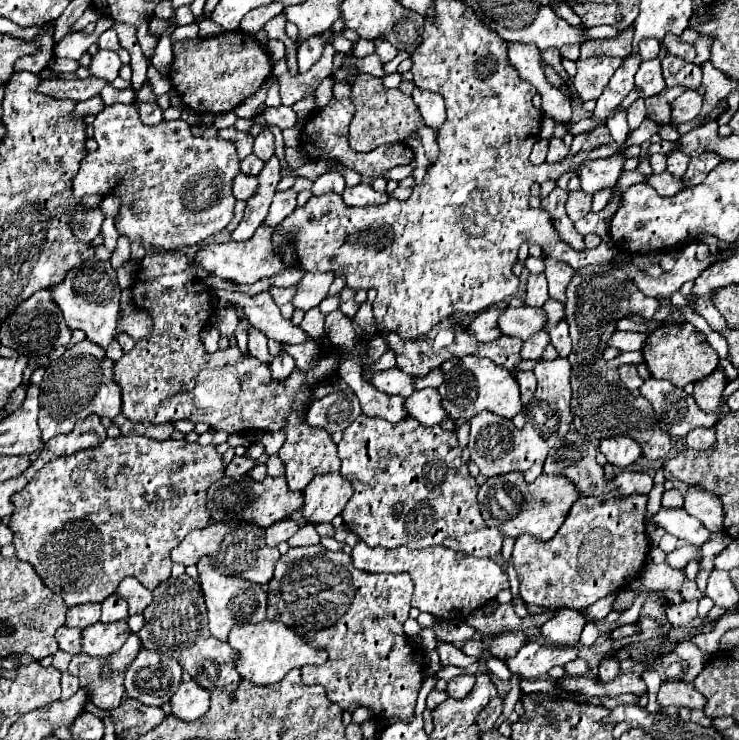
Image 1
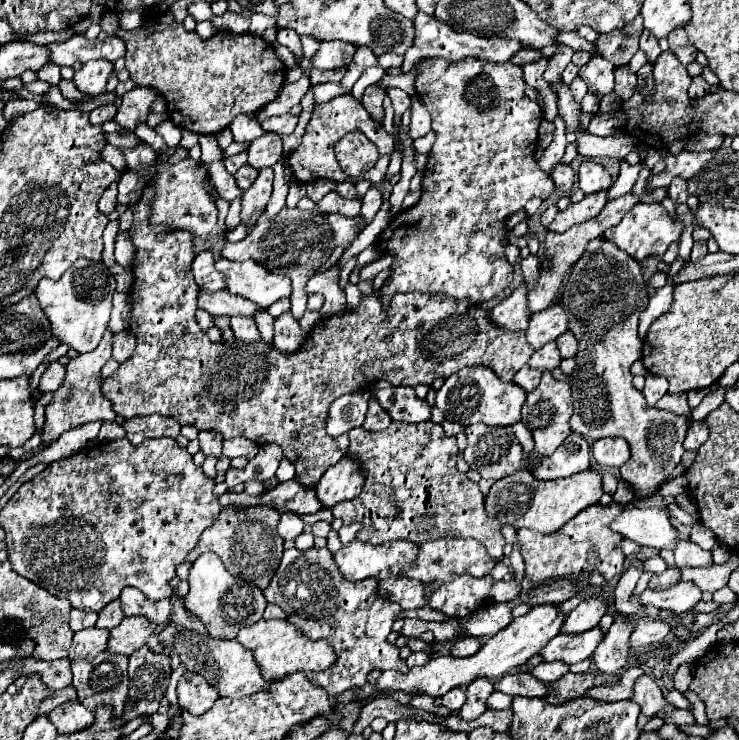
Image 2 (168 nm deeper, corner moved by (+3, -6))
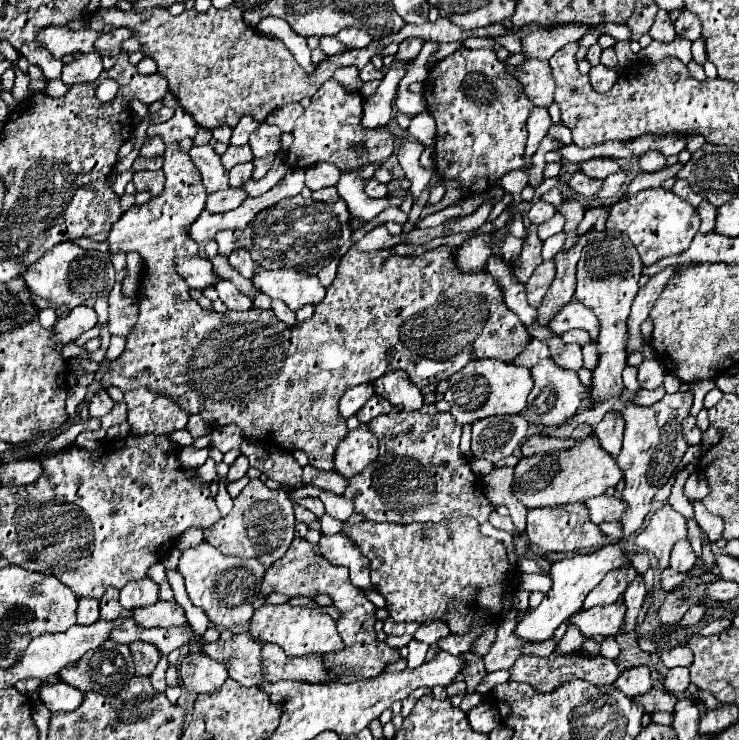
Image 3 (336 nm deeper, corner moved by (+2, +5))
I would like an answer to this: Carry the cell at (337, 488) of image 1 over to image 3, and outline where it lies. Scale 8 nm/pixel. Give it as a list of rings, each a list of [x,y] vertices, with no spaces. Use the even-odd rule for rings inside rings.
[[[360,423],[354,431],[348,431],[344,441],[336,449],[334,471],[344,477],[354,477],[378,457],[378,439],[370,433],[366,423]]]

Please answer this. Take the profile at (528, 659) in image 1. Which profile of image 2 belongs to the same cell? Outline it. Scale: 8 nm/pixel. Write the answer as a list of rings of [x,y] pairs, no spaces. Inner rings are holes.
[[[599,628],[581,632],[581,634],[557,634],[541,652],[541,660],[543,662],[565,662],[565,664],[577,664],[585,658],[591,658],[593,650],[597,648],[597,644],[601,642],[605,634]]]

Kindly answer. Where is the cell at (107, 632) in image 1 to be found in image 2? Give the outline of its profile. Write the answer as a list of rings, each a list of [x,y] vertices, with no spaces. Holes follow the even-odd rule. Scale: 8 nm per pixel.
[[[131,616],[123,618],[123,622],[117,628],[109,630],[109,648],[107,652],[113,654],[133,654],[137,648],[147,644],[147,636],[157,632],[159,626],[151,624],[143,616]]]

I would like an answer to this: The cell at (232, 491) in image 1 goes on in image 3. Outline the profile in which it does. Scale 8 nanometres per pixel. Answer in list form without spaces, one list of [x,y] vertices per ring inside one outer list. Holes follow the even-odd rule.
[[[312,465],[304,467],[304,475],[302,477],[304,477],[304,485],[314,485],[314,487],[332,491],[336,495],[342,495],[346,485],[348,485],[346,477],[338,477],[338,473],[334,473],[334,471],[314,469]]]

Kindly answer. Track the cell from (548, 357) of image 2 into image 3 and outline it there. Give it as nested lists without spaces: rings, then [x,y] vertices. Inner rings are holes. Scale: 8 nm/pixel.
[[[552,337],[548,339],[548,347],[550,347],[550,357],[562,369],[572,369],[572,371],[582,369],[582,347],[580,345],[564,345],[560,337]]]

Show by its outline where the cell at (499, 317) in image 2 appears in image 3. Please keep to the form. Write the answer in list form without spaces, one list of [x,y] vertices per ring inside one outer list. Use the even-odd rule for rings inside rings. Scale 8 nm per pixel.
[[[544,261],[542,265],[536,267],[534,275],[526,283],[526,297],[532,307],[538,307],[544,299],[544,295],[550,289],[550,281],[554,281],[554,261]]]

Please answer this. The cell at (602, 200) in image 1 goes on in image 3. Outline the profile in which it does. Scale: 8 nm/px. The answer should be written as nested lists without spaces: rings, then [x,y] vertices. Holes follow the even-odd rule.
[[[652,151],[652,153],[646,153],[644,157],[640,157],[640,167],[642,171],[650,171],[650,173],[656,173],[656,169],[662,169],[666,167],[666,157],[658,151]]]

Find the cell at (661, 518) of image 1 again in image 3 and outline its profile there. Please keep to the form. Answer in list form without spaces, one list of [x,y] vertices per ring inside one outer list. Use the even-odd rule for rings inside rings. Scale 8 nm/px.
[[[598,495],[598,497],[588,497],[584,505],[590,511],[590,521],[596,525],[602,521],[618,521],[620,515],[626,511],[626,503],[622,499],[616,499],[612,495]]]

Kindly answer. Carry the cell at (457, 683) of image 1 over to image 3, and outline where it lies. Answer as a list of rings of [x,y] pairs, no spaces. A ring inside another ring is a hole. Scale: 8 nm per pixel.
[[[454,681],[448,685],[448,699],[454,707],[458,707],[462,703],[464,695],[466,695],[466,683],[464,681]]]

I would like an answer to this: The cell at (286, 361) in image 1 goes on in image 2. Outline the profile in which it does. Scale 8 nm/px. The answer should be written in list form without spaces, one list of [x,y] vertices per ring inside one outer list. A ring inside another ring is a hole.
[[[283,312],[277,320],[275,320],[275,340],[273,346],[279,352],[295,352],[297,348],[301,348],[301,344],[305,344],[305,336],[307,332],[299,326],[299,322],[293,318],[291,312]]]

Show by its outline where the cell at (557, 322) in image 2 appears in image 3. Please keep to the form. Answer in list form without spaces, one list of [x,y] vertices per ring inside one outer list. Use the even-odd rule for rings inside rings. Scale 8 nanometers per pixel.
[[[570,301],[570,305],[566,305],[564,309],[558,311],[558,315],[550,321],[548,325],[556,335],[562,335],[570,329],[584,329],[590,333],[592,341],[598,339],[598,319],[594,317],[594,313],[590,313],[590,309],[586,309],[582,303],[578,301]]]

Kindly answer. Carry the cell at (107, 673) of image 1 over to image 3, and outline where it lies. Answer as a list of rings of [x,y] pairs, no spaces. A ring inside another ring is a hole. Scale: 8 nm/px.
[[[106,641],[98,649],[90,649],[76,665],[68,665],[60,671],[60,679],[76,689],[84,691],[98,691],[102,695],[116,695],[122,691],[126,681],[134,677],[134,663],[128,645],[120,645],[116,641]]]

